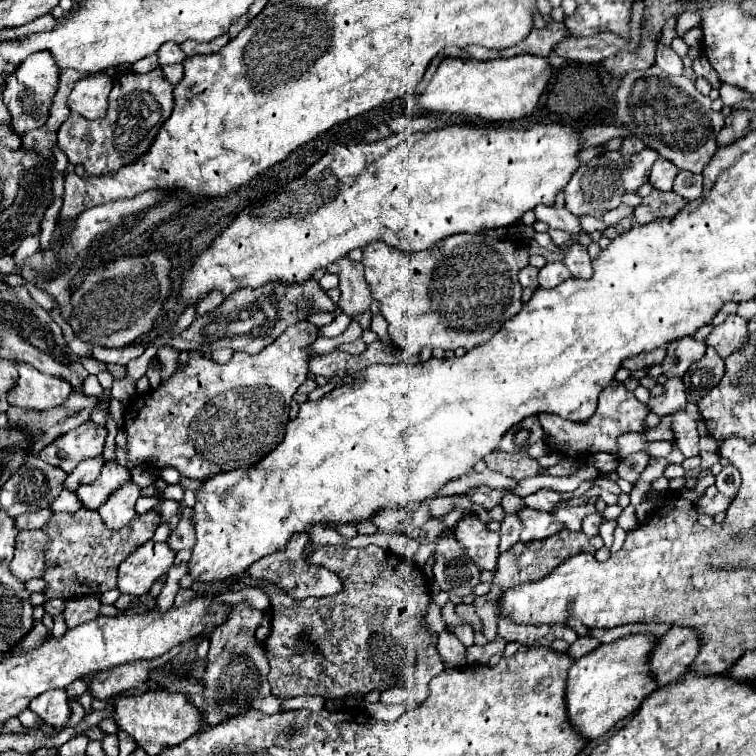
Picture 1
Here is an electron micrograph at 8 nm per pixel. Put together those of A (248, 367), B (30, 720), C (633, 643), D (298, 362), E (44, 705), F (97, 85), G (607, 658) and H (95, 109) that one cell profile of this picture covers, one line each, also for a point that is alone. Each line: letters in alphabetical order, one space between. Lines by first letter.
A D
B
C G
E
F H

